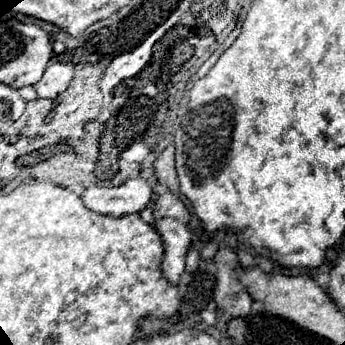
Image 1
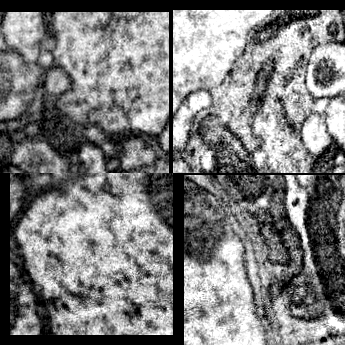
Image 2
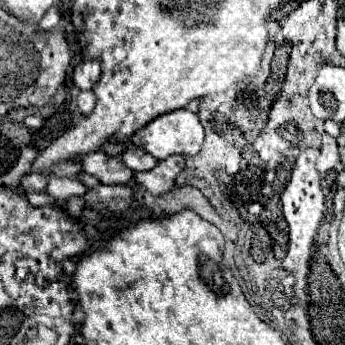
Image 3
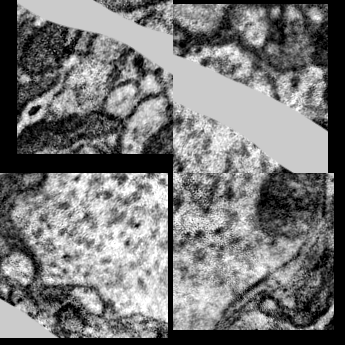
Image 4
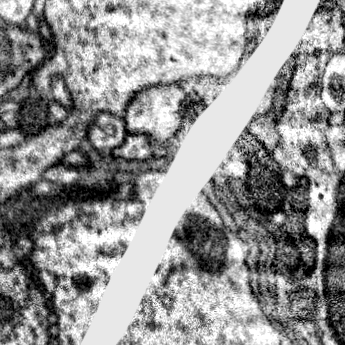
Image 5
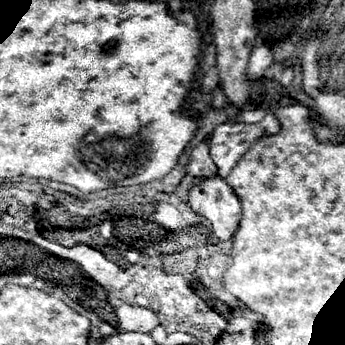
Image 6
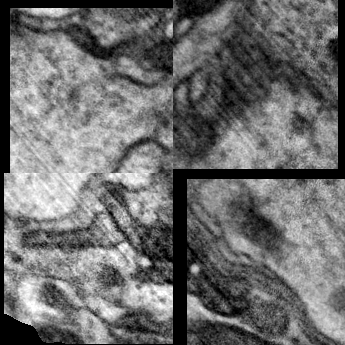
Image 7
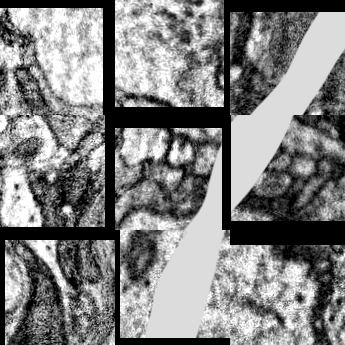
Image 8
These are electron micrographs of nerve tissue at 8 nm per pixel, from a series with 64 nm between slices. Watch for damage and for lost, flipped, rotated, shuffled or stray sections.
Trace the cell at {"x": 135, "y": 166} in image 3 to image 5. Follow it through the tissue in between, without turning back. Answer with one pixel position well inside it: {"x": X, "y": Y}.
{"x": 107, "y": 132}

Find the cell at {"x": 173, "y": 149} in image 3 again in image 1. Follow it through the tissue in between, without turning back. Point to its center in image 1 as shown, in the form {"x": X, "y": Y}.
{"x": 132, "y": 196}

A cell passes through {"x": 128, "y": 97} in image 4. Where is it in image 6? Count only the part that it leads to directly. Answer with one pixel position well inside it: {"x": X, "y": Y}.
{"x": 141, "y": 320}

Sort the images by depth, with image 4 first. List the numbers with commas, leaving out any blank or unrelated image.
4, 2, 1, 6, 5, 7, 8, 3

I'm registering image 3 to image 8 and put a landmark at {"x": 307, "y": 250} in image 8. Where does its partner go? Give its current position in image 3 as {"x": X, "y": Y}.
{"x": 70, "y": 245}

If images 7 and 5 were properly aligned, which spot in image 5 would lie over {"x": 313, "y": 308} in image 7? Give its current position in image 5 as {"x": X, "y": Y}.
{"x": 277, "y": 339}

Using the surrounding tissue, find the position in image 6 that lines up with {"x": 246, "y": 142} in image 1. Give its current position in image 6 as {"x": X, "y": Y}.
{"x": 113, "y": 120}

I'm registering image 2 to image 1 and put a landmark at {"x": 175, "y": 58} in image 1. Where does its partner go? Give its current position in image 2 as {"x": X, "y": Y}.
{"x": 275, "y": 243}

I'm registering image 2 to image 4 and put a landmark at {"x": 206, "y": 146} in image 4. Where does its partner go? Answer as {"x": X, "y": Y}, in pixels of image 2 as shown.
{"x": 82, "y": 234}

